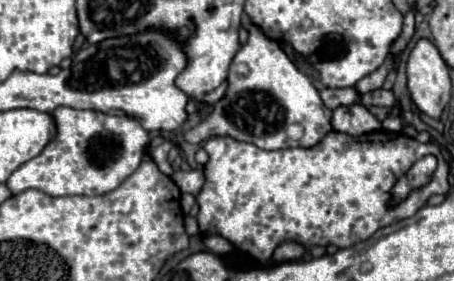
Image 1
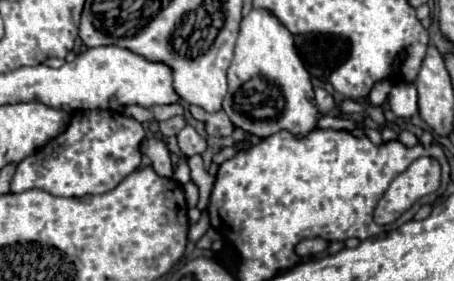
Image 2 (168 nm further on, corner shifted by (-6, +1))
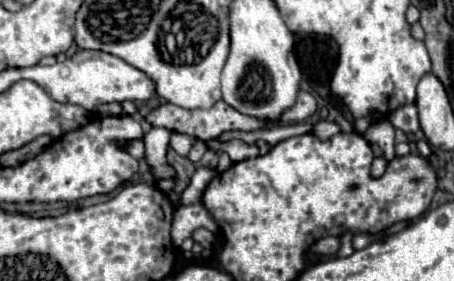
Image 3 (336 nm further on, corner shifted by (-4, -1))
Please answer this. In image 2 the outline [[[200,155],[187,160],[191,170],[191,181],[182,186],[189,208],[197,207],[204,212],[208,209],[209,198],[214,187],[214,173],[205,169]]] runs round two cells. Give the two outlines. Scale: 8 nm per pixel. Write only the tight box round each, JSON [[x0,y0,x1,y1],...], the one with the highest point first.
[[187,155,215,212],[182,182,199,208]]

